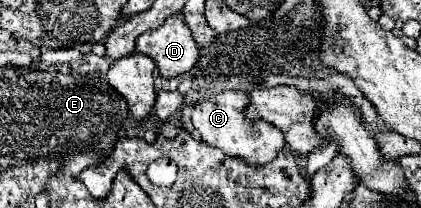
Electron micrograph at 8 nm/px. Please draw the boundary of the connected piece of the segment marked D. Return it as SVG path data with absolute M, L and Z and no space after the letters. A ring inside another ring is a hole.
M171 16L157 30L141 34L137 38L137 52L153 58L163 78L187 74L199 58L191 30L179 16Z

